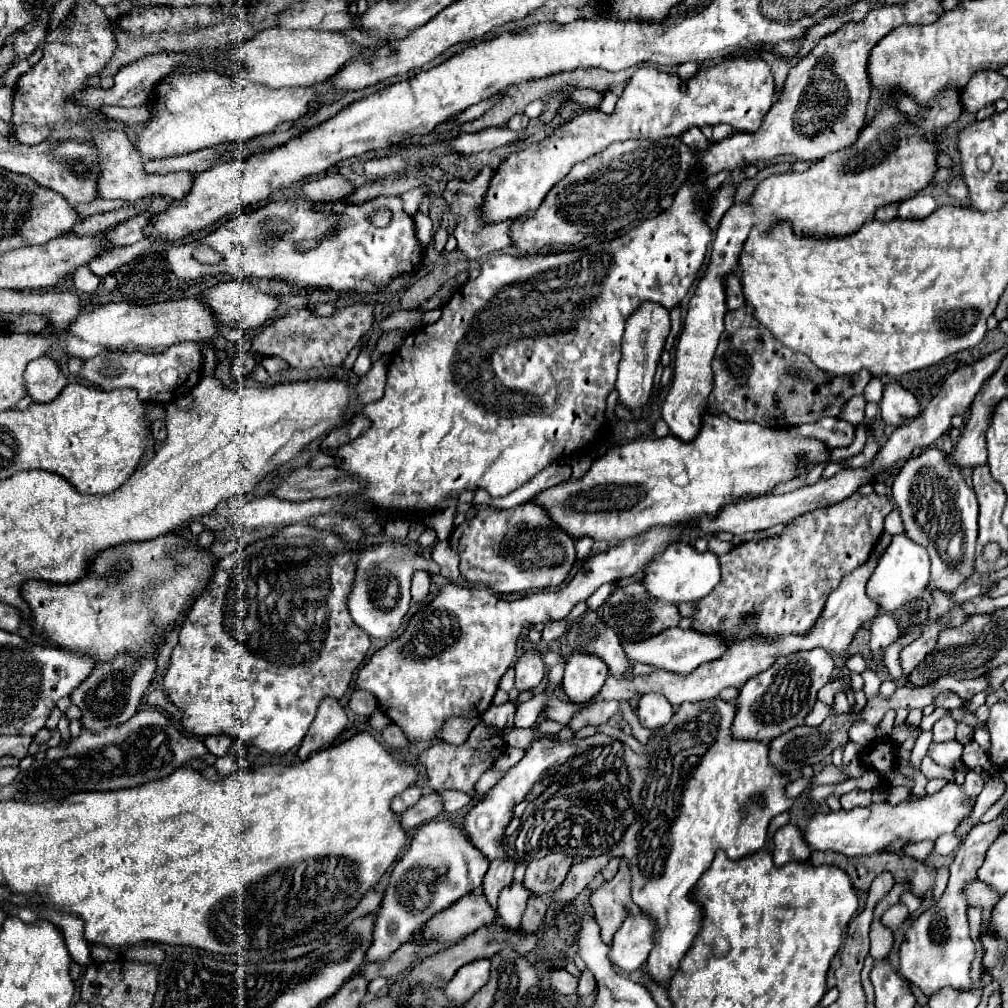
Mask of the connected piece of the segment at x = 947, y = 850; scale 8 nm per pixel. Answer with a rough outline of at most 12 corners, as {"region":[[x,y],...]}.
{"region":[[945,834],[937,838],[937,844],[945,844],[945,848],[937,854],[951,854],[959,848],[963,838]]}

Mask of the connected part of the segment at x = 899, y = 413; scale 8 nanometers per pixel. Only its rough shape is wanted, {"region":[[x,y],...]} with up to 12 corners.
{"region":[[897,382],[879,408],[889,426],[919,414],[917,398]]}

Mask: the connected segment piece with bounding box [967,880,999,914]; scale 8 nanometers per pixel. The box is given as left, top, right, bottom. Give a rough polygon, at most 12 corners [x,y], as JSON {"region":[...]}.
{"region":[[975,880],[969,890],[969,906],[993,910],[999,896]]}

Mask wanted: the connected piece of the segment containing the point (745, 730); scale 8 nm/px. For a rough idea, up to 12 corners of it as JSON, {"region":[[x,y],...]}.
{"region":[[781,656],[749,680],[733,736],[773,740],[817,702],[835,662]]}

